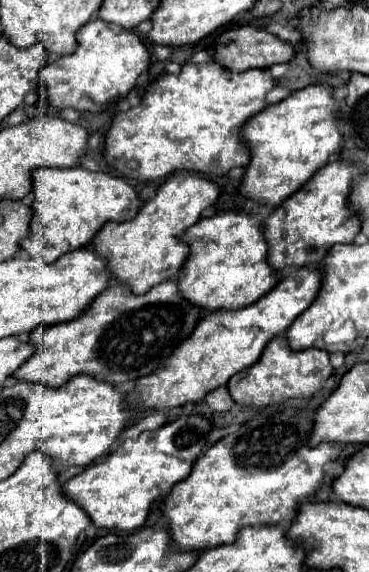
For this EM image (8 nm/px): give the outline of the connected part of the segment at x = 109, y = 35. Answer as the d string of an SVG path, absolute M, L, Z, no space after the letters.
M90 20L78 30L76 52L46 64L40 76L42 84L46 84L46 94L52 106L92 112L92 104L104 106L124 98L148 66L150 52L134 30L116 32L108 22Z

